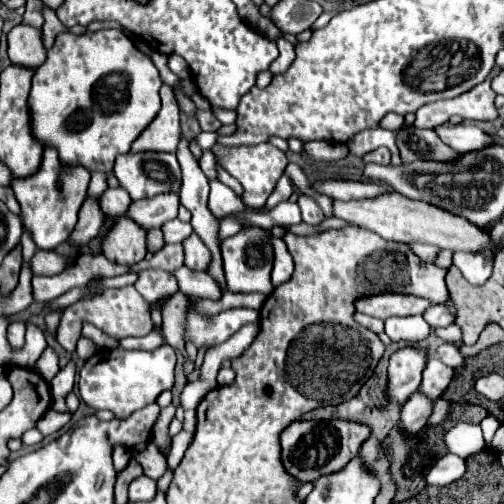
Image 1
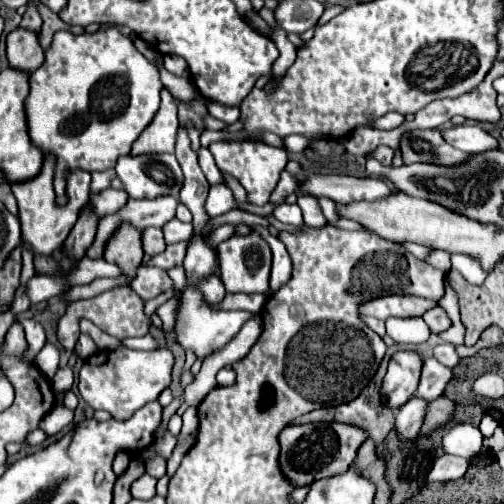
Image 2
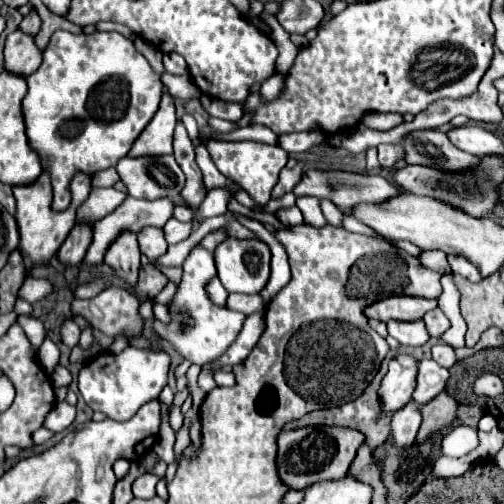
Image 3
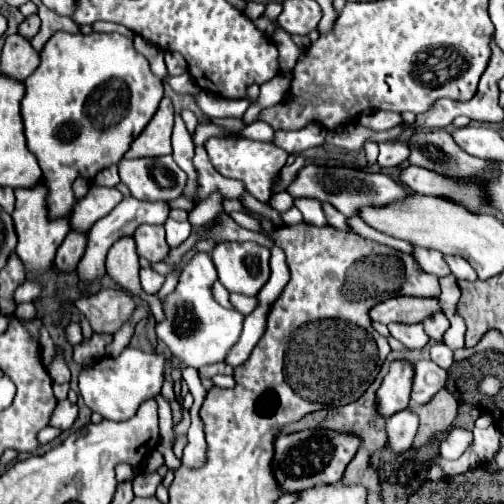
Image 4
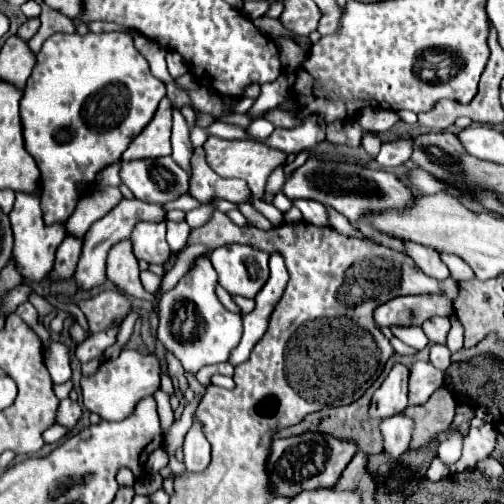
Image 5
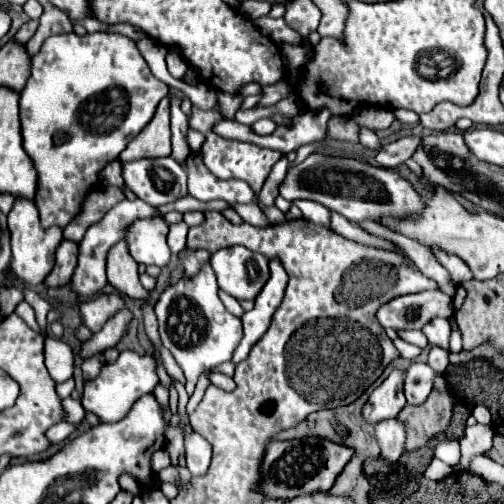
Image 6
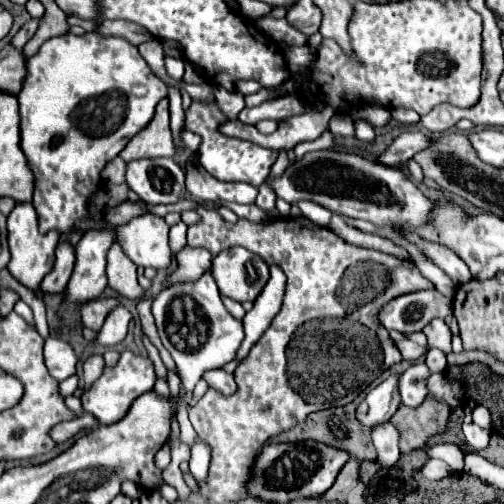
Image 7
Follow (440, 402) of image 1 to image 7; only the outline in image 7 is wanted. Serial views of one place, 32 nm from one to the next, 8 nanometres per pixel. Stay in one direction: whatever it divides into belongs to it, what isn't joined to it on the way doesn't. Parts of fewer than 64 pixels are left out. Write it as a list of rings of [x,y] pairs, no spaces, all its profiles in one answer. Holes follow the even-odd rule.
[[[426,398],[424,404],[414,410],[400,406],[390,422],[400,428],[400,444],[408,444],[410,450],[418,450],[424,448],[434,434],[444,432],[448,422],[444,416],[450,416],[450,408],[432,398]]]

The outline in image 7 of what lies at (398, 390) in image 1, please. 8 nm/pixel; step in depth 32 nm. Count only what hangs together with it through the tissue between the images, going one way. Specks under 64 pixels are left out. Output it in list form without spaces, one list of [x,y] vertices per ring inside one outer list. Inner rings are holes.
[[[392,374],[380,386],[370,390],[368,396],[356,408],[356,420],[360,420],[368,428],[388,422],[390,416],[400,406],[400,396],[398,396],[396,384],[398,384],[398,374]]]

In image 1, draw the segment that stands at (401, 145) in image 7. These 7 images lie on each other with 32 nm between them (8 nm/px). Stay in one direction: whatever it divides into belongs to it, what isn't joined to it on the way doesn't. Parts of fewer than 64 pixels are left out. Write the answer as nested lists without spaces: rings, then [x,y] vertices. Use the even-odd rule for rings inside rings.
[[[376,148],[368,154],[364,154],[364,162],[378,162],[378,164],[390,164],[390,150],[388,148]]]

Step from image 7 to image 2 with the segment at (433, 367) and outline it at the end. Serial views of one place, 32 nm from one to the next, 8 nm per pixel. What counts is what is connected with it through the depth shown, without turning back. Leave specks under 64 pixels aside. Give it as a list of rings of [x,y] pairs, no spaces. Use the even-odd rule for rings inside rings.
[[[440,344],[440,346],[436,346],[434,348],[434,358],[440,360],[440,364],[444,364],[448,368],[454,368],[458,364],[458,360],[460,360],[452,344]]]

